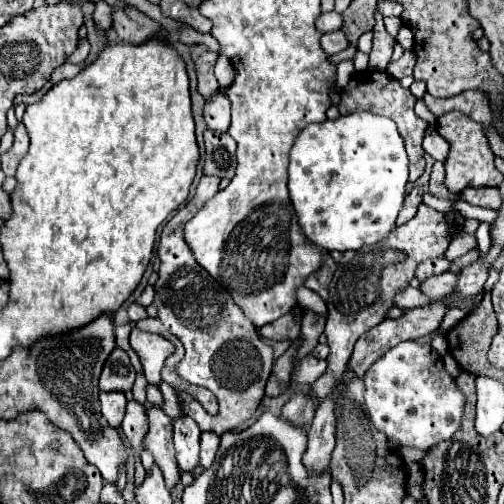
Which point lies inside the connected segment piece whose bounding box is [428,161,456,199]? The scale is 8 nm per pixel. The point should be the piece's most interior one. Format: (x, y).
(436, 186)

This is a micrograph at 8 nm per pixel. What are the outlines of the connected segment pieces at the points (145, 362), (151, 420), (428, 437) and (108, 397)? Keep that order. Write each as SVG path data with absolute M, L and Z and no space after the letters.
M132 329L130 345L136 351L136 355L140 357L146 379L150 383L158 385L164 361L174 353L174 345L160 335L146 333L146 331L140 331L140 329Z
M148 405L146 413L148 413L148 433L144 437L144 449L152 453L156 465L164 475L166 487L172 489L180 479L180 469L174 457L174 443L172 443L172 419L156 405Z
M402 341L400 345L388 349L384 357L372 363L372 367L364 375L364 403L366 415L372 425L388 437L388 441L396 441L400 447L414 447L428 451L440 441L448 441L454 437L456 429L460 429L460 421L464 415L464 393L460 393L456 381L448 375L440 355L428 343L418 341Z
M120 391L102 393L100 395L100 403L102 403L102 415L104 415L104 419L114 429L118 429L122 417L124 417L124 411L126 411L126 397L124 397L124 393L120 393Z

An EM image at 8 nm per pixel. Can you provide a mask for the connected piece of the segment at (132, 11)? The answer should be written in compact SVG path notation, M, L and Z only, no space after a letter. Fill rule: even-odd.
M124 5L124 7L112 7L112 29L116 31L120 41L142 43L150 39L152 33L160 31L162 25L158 25L148 15L138 11L138 7Z

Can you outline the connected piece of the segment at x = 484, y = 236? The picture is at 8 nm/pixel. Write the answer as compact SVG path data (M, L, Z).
M480 221L480 227L477 229L475 235L478 239L478 249L479 256L485 257L491 246L491 238L490 238L490 224L487 222Z

